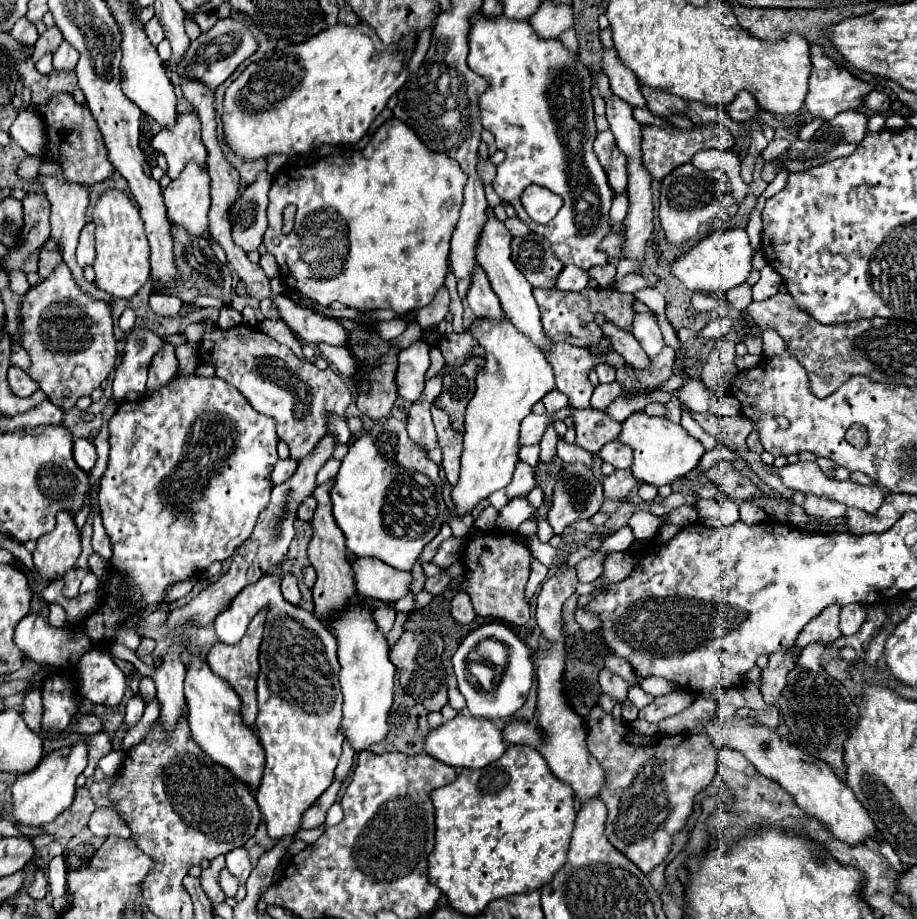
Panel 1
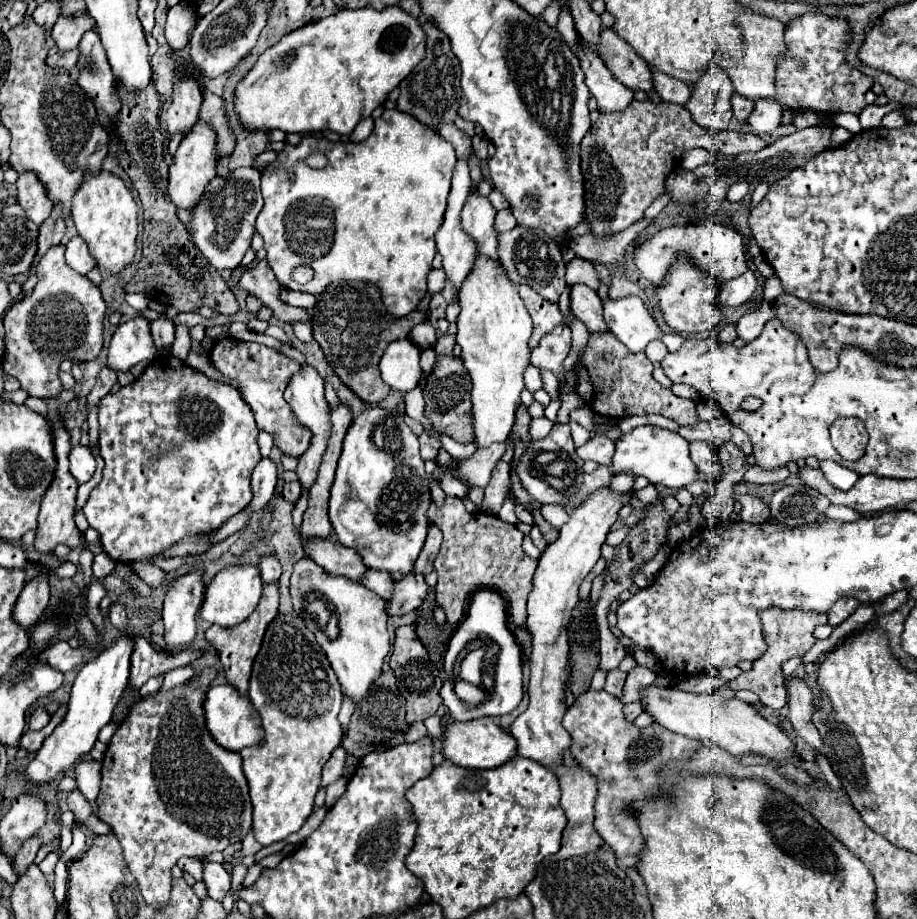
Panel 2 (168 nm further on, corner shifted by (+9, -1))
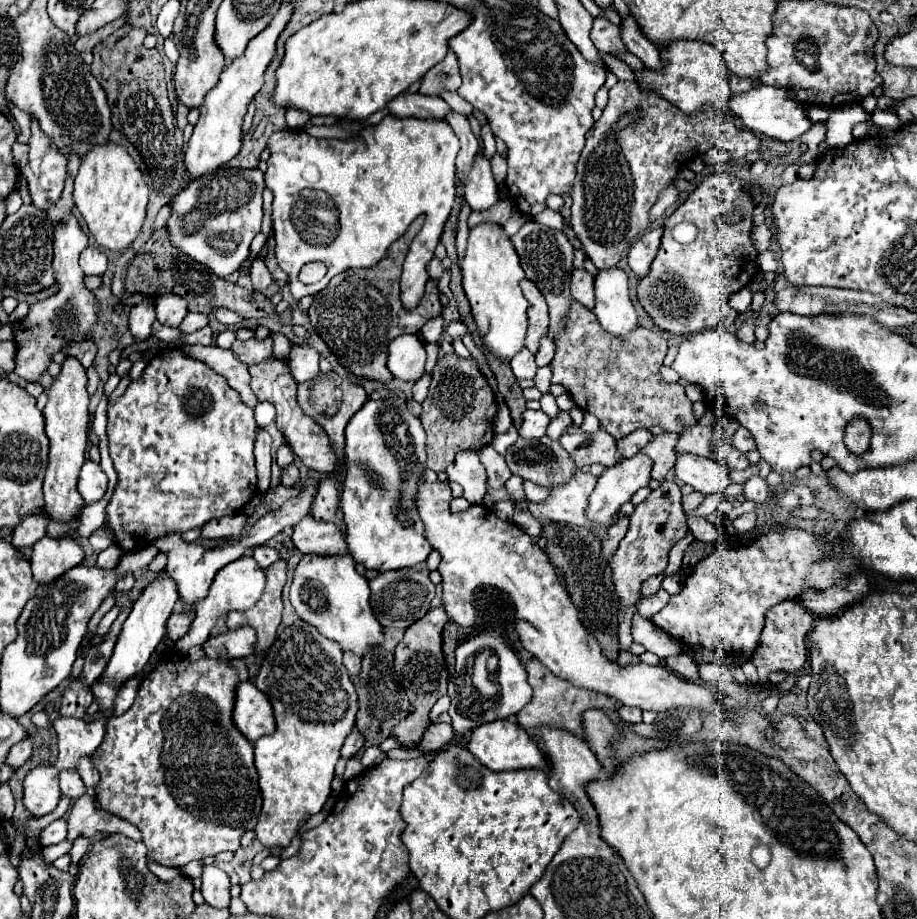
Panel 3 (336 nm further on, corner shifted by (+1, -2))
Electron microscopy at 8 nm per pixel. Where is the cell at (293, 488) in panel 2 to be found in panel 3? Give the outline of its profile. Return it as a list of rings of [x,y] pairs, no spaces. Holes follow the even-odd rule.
[[[290,465],[286,469],[282,469],[282,485],[284,487],[294,487],[300,479],[300,473],[298,473],[298,467],[296,465]]]

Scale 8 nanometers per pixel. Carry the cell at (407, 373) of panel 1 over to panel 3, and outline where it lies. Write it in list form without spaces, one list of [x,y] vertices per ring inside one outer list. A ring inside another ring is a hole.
[[[400,335],[388,347],[388,369],[402,381],[416,383],[424,375],[426,351],[416,335]]]

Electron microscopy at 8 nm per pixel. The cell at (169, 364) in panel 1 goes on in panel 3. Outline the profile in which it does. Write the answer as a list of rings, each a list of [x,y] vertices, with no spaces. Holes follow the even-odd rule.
[[[162,295],[156,299],[156,313],[162,325],[178,327],[182,319],[188,315],[188,307],[184,299],[180,299],[178,295]]]

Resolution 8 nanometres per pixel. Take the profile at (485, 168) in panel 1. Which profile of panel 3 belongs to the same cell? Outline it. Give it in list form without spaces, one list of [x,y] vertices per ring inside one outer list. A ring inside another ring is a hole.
[[[404,93],[388,103],[388,109],[396,117],[416,117],[416,119],[436,119],[446,121],[452,111],[450,105],[440,97],[426,97],[420,93]]]

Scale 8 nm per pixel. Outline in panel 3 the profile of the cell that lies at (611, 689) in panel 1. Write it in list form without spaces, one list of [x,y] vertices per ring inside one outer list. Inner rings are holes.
[[[662,481],[662,485],[656,491],[652,491],[650,497],[644,503],[640,503],[628,519],[630,527],[610,559],[612,583],[618,597],[618,617],[624,613],[626,607],[630,607],[638,599],[642,583],[648,577],[664,573],[664,569],[668,567],[668,551],[688,531],[680,487],[674,481]]]

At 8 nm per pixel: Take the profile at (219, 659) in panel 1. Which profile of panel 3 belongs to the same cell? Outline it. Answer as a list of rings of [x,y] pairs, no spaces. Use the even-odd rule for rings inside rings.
[[[280,559],[276,567],[270,567],[266,571],[266,589],[260,603],[256,603],[256,607],[248,609],[246,613],[228,615],[226,627],[230,631],[236,631],[240,627],[252,627],[256,631],[258,635],[254,647],[256,657],[262,655],[276,639],[276,631],[282,619],[282,587],[286,579],[288,579],[288,569],[286,563]]]

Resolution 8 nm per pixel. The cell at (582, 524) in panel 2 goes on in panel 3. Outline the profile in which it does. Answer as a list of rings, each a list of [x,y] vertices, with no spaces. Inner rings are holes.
[[[634,455],[634,457],[630,457],[630,459],[624,459],[624,461],[616,463],[614,467],[606,469],[606,471],[600,475],[598,485],[596,485],[596,489],[592,491],[592,495],[590,495],[590,499],[588,499],[588,509],[586,509],[586,517],[588,517],[588,521],[592,523],[592,533],[594,533],[594,535],[598,535],[598,537],[606,535],[608,527],[614,523],[614,521],[612,521],[614,515],[620,513],[620,507],[622,507],[624,503],[628,503],[638,489],[642,489],[642,487],[648,485],[648,481],[650,481],[650,469],[652,469],[652,463],[650,463],[648,457],[644,457],[644,455]]]

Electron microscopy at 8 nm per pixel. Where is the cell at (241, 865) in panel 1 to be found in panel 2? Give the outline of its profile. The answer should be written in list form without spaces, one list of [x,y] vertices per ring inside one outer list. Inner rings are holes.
[[[208,862],[202,868],[204,868],[202,882],[206,884],[208,896],[220,902],[230,890],[230,874],[226,872],[224,864],[218,864],[218,862]]]

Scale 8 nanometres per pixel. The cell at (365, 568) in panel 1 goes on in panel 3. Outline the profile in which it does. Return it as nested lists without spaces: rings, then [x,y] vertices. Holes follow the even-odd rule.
[[[306,515],[298,525],[294,525],[292,543],[308,555],[338,557],[350,555],[350,549],[334,523],[320,523]]]

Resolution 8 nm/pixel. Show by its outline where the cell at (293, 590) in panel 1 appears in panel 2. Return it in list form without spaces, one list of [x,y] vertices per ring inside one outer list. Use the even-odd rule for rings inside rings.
[[[274,554],[260,558],[260,576],[264,582],[278,582],[280,574],[282,574],[282,568]]]

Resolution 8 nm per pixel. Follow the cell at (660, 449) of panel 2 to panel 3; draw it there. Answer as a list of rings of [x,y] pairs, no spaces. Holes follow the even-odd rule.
[[[676,453],[674,475],[704,495],[722,493],[730,485],[730,475],[724,465],[716,459],[696,457],[692,453]]]

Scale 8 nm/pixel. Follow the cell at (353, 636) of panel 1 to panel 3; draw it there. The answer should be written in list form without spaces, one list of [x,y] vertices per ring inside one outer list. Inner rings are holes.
[[[304,555],[304,559],[298,563],[294,577],[292,577],[290,601],[296,613],[300,615],[300,619],[314,625],[324,637],[336,641],[344,653],[350,651],[358,657],[364,657],[368,651],[384,643],[384,627],[376,619],[372,605],[370,605],[368,581],[356,573],[356,561],[352,559],[352,555],[344,555],[340,559],[320,559],[314,555]],[[304,587],[320,589],[328,603],[328,609],[312,611],[308,603],[302,599]],[[348,619],[350,619],[350,625],[336,625],[338,621],[348,621]]]

